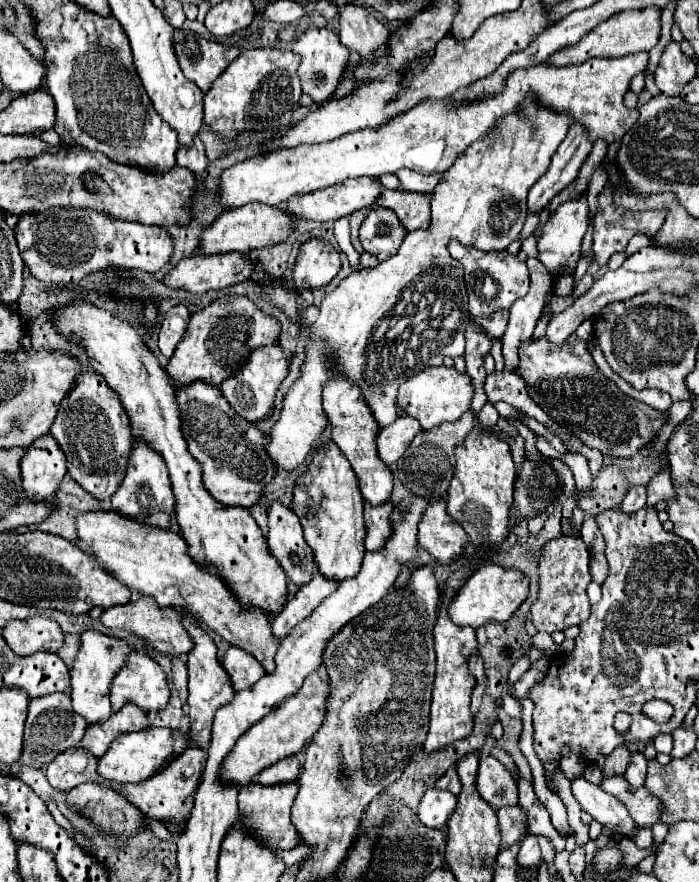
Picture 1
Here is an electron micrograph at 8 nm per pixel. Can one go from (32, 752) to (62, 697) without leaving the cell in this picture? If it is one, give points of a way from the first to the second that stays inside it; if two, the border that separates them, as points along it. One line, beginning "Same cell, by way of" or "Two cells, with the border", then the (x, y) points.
Same cell, by way of (60, 727)

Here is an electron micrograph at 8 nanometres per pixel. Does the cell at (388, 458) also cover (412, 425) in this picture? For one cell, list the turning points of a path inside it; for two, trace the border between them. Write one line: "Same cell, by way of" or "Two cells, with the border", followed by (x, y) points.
Same cell, by way of (396, 437)

